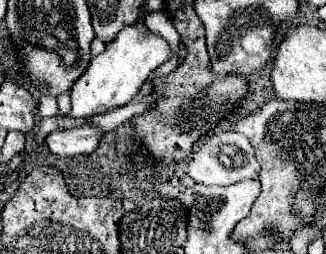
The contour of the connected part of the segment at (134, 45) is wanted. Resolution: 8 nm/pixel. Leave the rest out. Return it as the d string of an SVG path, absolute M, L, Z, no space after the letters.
M139 19L135 25L125 27L115 37L115 41L111 41L111 45L105 47L101 55L91 59L83 77L79 77L71 87L71 111L67 113L67 117L91 119L95 115L107 113L109 109L127 105L139 93L147 77L169 57L171 57L169 43L163 37L151 33L145 27L143 19Z

